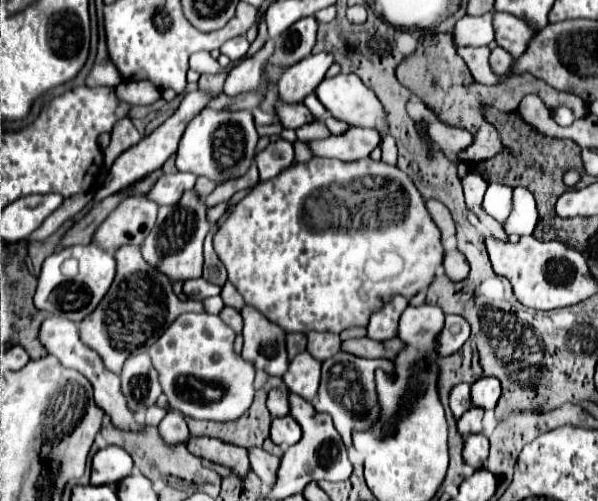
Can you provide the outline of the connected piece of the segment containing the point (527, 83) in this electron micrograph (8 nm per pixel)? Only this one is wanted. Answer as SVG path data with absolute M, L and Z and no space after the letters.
M426 34L416 52L406 56L404 62L396 68L396 76L402 86L408 86L416 96L420 96L440 118L448 124L472 130L476 136L476 142L460 154L464 162L484 162L496 156L502 150L502 140L498 130L486 120L484 108L492 106L504 112L514 112L526 94L544 94L544 82L534 78L532 74L520 74L520 76L508 76L498 86L482 86L478 84L470 70L466 68L464 60L456 52L454 38L450 34Z

